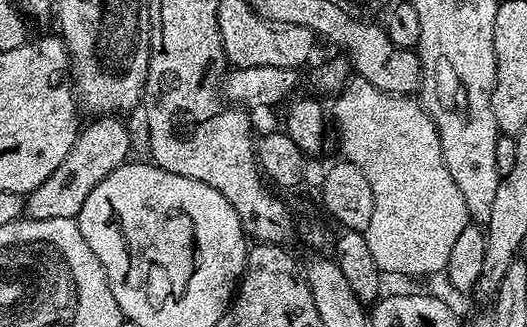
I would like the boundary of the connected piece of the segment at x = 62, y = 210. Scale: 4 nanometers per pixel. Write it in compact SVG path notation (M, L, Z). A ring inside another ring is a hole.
M99 115L88 129L86 126L80 132L61 167L57 167L41 187L26 194L25 213L30 220L78 218L81 207L85 207L85 199L89 199L89 191L130 158L127 156L131 153L131 133L119 119L115 115Z

